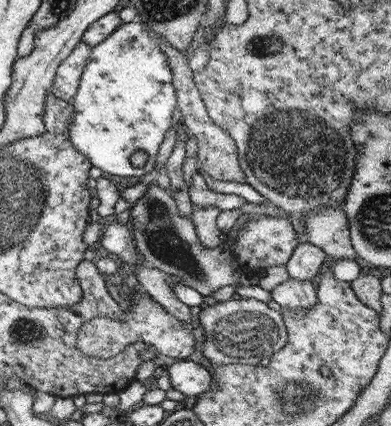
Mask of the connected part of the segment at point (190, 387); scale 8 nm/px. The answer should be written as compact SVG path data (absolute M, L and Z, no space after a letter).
M185 359L169 361L164 365L173 389L181 391L186 397L204 394L214 381L211 373L198 361Z

